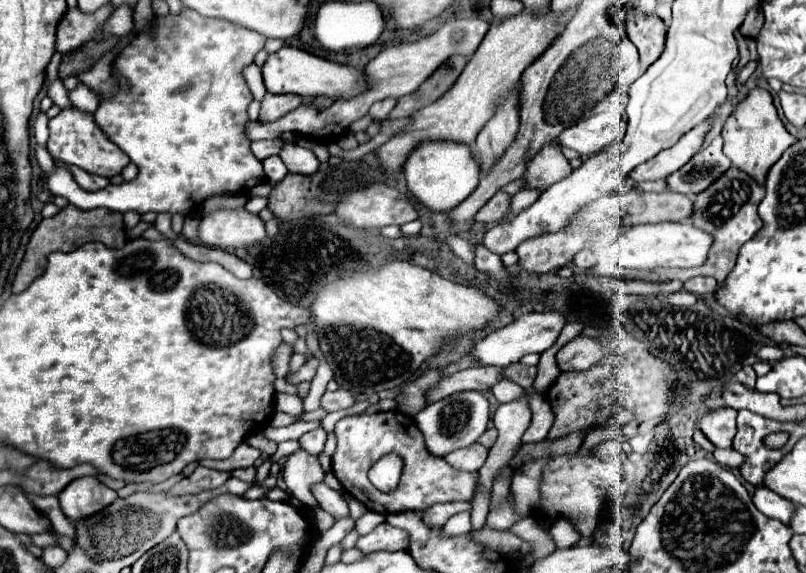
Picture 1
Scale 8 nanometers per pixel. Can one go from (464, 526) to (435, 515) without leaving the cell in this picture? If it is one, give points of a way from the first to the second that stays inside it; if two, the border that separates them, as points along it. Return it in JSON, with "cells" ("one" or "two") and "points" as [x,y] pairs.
{"cells":"two","points":[[442,528],[442,526],[445,525],[445,523],[451,517],[453,517],[453,515],[470,510]]}

